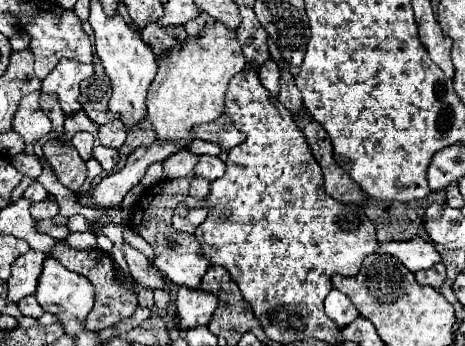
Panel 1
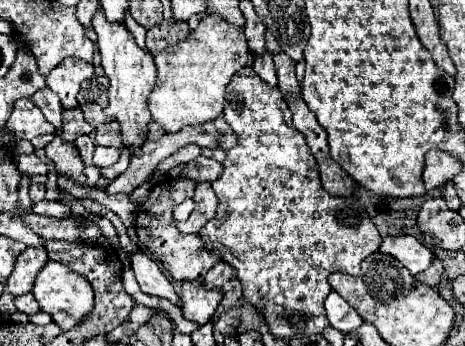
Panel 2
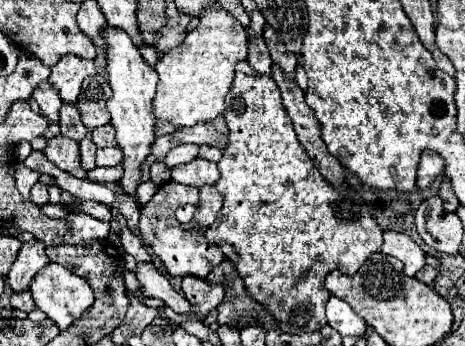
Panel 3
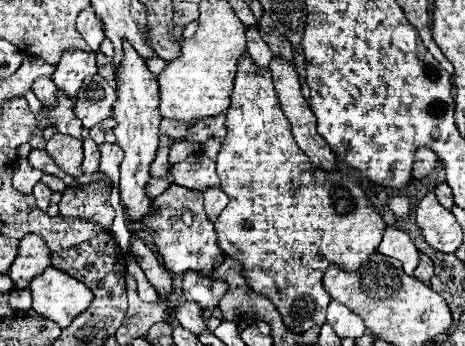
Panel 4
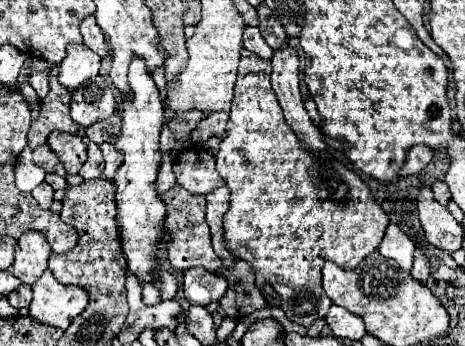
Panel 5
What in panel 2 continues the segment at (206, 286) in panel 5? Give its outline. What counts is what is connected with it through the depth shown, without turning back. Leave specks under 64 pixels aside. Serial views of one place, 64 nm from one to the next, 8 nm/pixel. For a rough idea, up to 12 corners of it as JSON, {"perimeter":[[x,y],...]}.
{"perimeter":[[182,282],[184,318],[206,324],[222,292],[202,282]]}

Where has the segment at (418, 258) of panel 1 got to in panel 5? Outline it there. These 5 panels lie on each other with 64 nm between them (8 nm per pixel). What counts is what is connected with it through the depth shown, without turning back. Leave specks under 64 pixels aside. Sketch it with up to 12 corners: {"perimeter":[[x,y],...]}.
{"perimeter":[[396,226],[386,228],[378,250],[406,272],[414,262],[414,242]]}

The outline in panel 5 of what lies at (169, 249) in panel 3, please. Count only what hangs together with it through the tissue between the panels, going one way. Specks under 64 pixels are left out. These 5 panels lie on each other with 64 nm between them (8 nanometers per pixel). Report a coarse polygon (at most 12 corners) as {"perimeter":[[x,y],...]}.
{"perimeter":[[162,194],[168,260],[178,270],[222,268],[210,244],[206,198]]}

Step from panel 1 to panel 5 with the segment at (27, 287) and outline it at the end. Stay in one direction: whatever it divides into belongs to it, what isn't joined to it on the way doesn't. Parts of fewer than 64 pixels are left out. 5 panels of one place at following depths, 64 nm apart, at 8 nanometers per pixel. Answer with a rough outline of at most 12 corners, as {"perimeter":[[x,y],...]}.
{"perimeter":[[40,232],[16,240],[12,274],[34,284],[52,250]]}

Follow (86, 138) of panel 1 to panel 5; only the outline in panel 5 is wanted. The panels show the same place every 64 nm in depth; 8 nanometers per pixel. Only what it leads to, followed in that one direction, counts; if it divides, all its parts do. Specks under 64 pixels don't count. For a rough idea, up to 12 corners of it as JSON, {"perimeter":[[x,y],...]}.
{"perimeter":[[88,142],[88,160],[80,170],[84,180],[100,178],[104,156]]}

